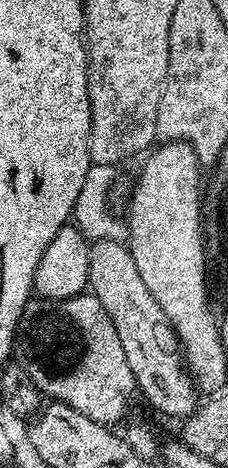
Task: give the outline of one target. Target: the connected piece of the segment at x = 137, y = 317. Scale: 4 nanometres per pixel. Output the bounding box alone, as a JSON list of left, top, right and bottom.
[88,238,199,421]

